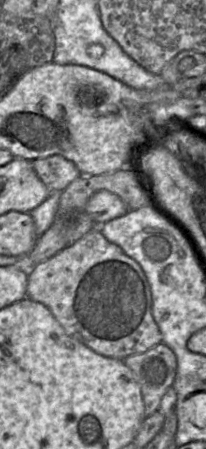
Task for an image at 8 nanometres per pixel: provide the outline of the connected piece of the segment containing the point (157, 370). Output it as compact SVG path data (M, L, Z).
M164 343L140 354L123 359L141 388L145 415L149 416L160 407L166 390L173 385L177 372L177 357Z

